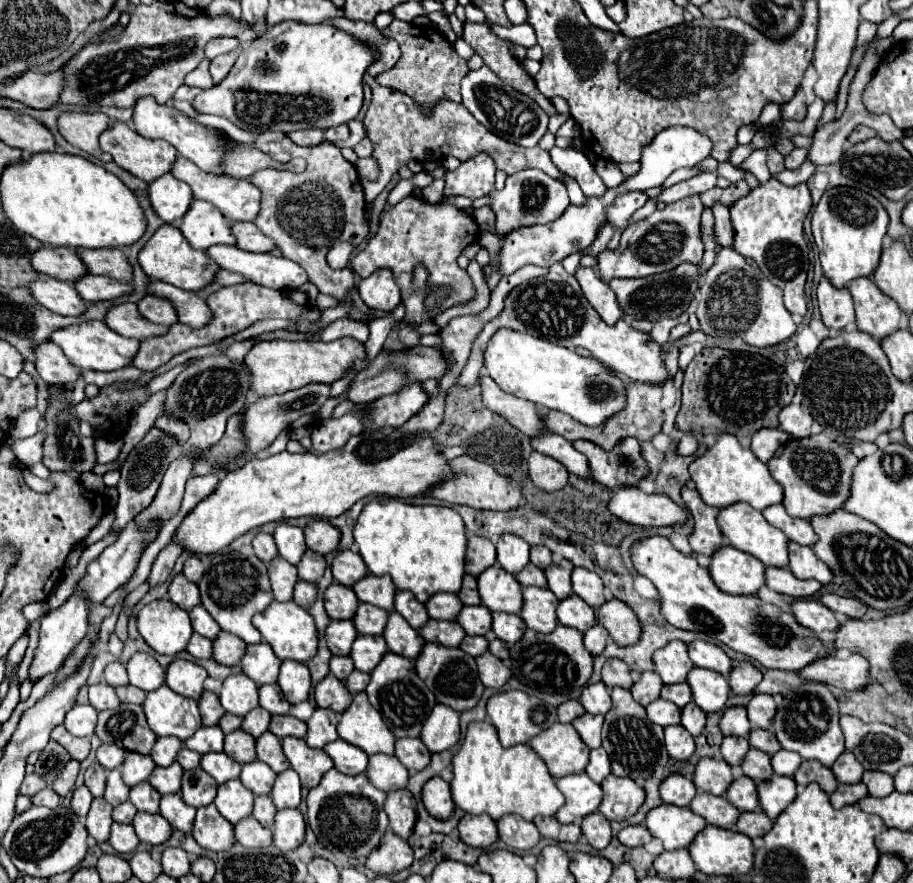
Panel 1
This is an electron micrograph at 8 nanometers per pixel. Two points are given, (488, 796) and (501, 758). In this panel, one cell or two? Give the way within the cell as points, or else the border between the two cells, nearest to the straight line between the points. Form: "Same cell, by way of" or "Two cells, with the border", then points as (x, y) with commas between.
Same cell, by way of (494, 777)

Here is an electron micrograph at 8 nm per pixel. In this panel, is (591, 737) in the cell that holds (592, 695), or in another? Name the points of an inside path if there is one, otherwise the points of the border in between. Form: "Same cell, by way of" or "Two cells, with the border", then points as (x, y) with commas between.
Two cells, with the border (585, 712), (591, 714), (600, 714), (604, 716)

